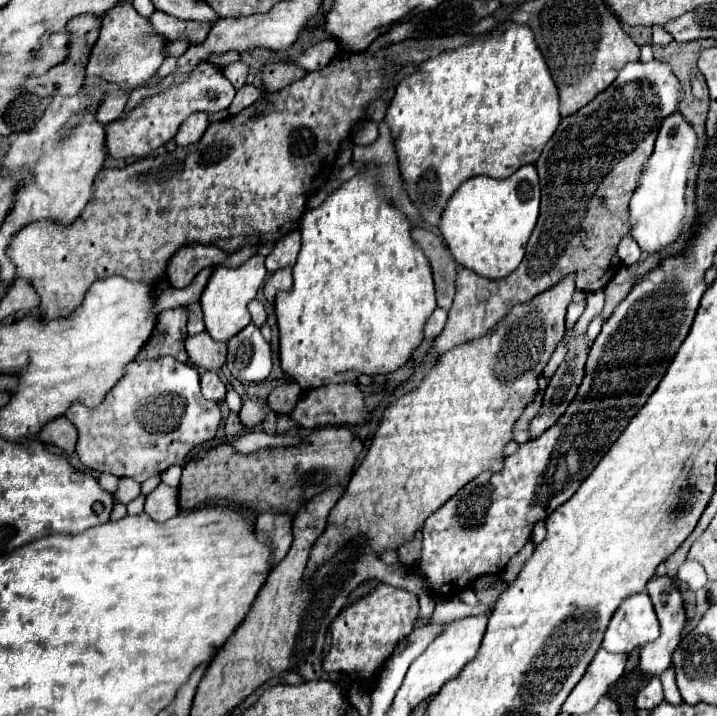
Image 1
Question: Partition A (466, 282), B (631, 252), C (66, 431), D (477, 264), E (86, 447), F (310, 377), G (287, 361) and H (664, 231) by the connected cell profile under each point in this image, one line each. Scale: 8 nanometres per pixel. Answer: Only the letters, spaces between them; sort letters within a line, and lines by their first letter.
A
B
C
D
E
F G
H

